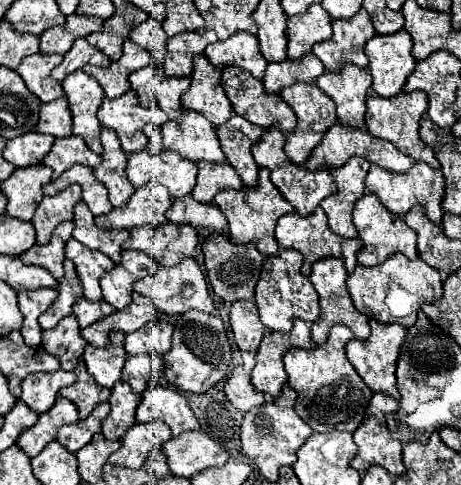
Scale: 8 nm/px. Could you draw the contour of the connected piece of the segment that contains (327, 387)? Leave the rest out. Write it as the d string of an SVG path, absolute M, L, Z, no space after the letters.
M337 324L331 328L325 344L315 346L311 350L291 348L283 354L283 364L287 370L287 384L297 392L295 412L303 418L305 424L313 428L313 432L331 432L331 430L347 430L353 432L359 428L365 406L371 400L373 392L363 382L363 378L355 372L345 356L345 344L353 338L353 332Z

